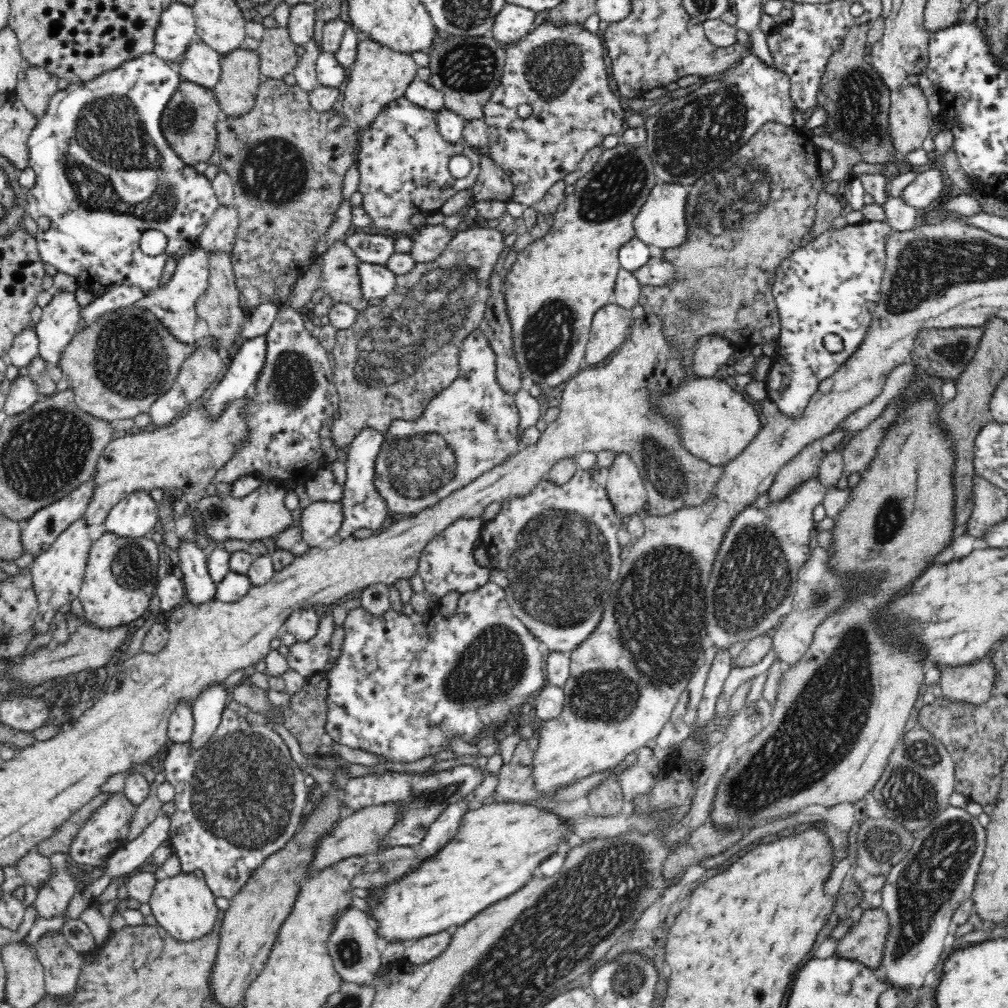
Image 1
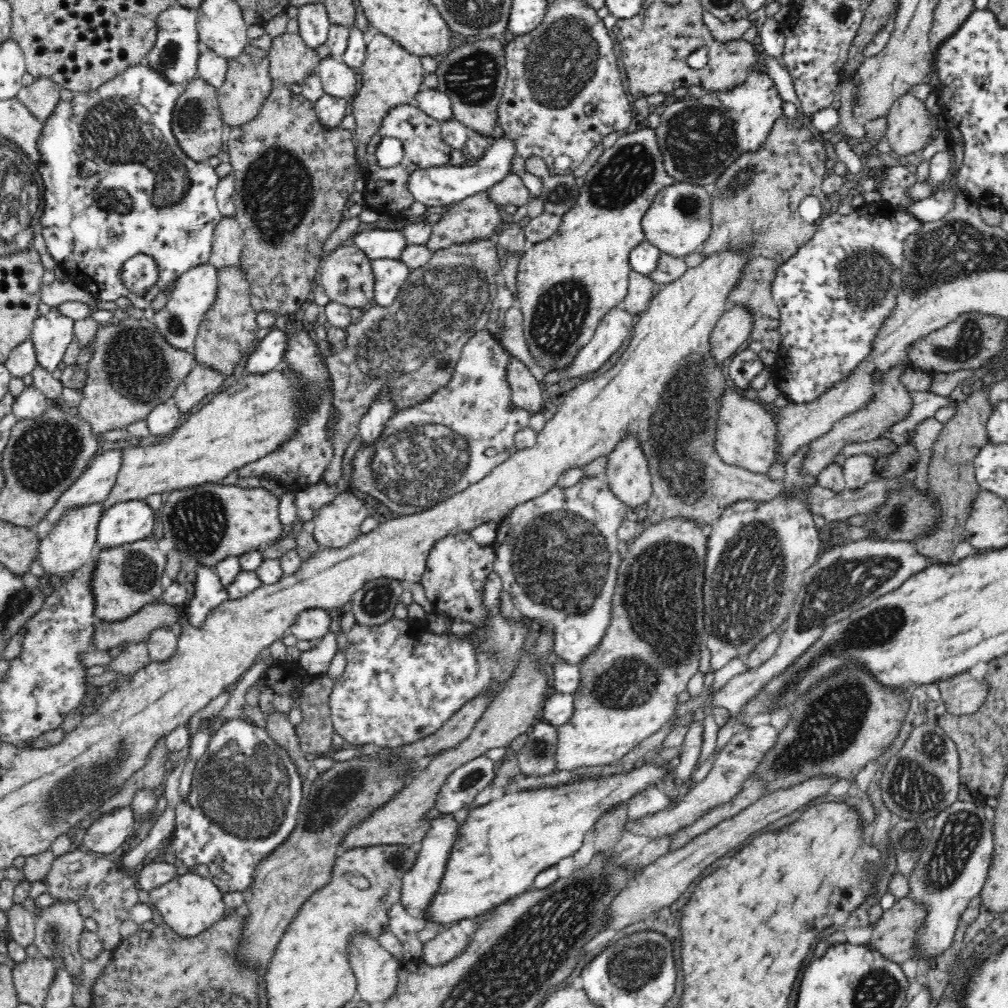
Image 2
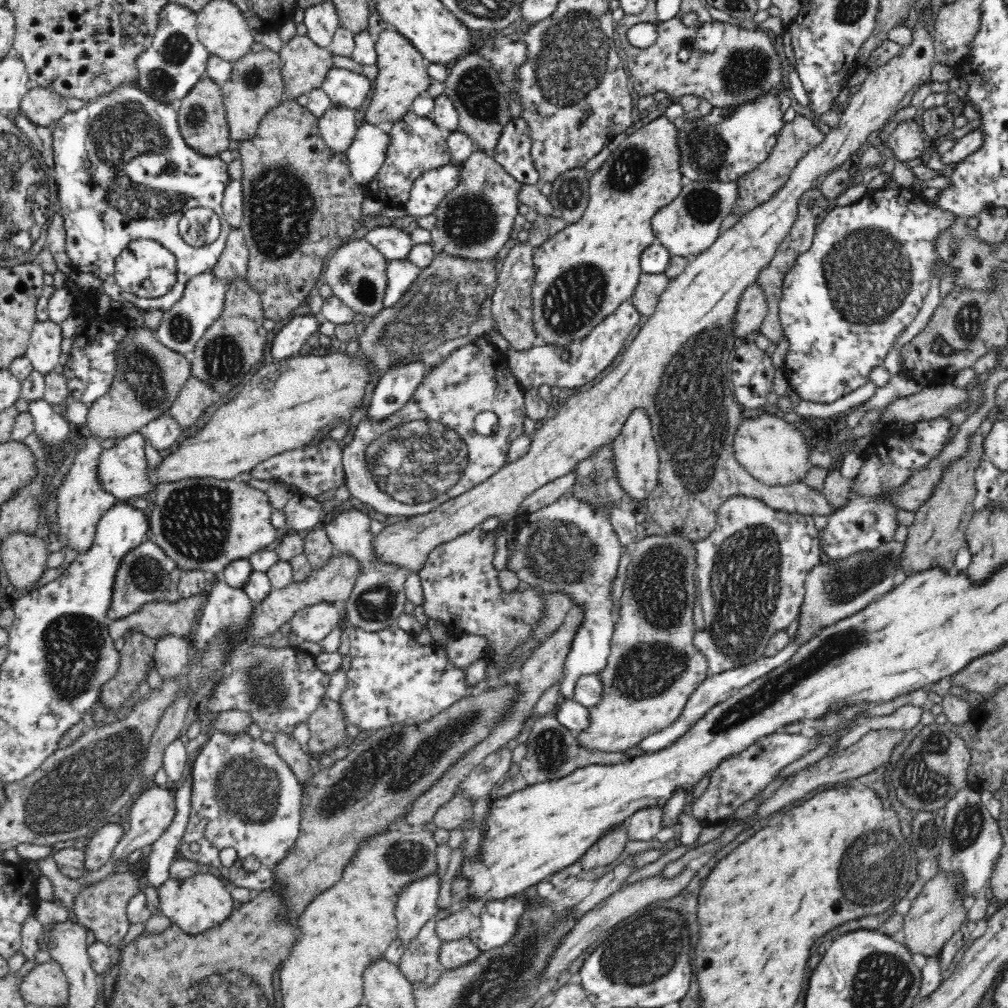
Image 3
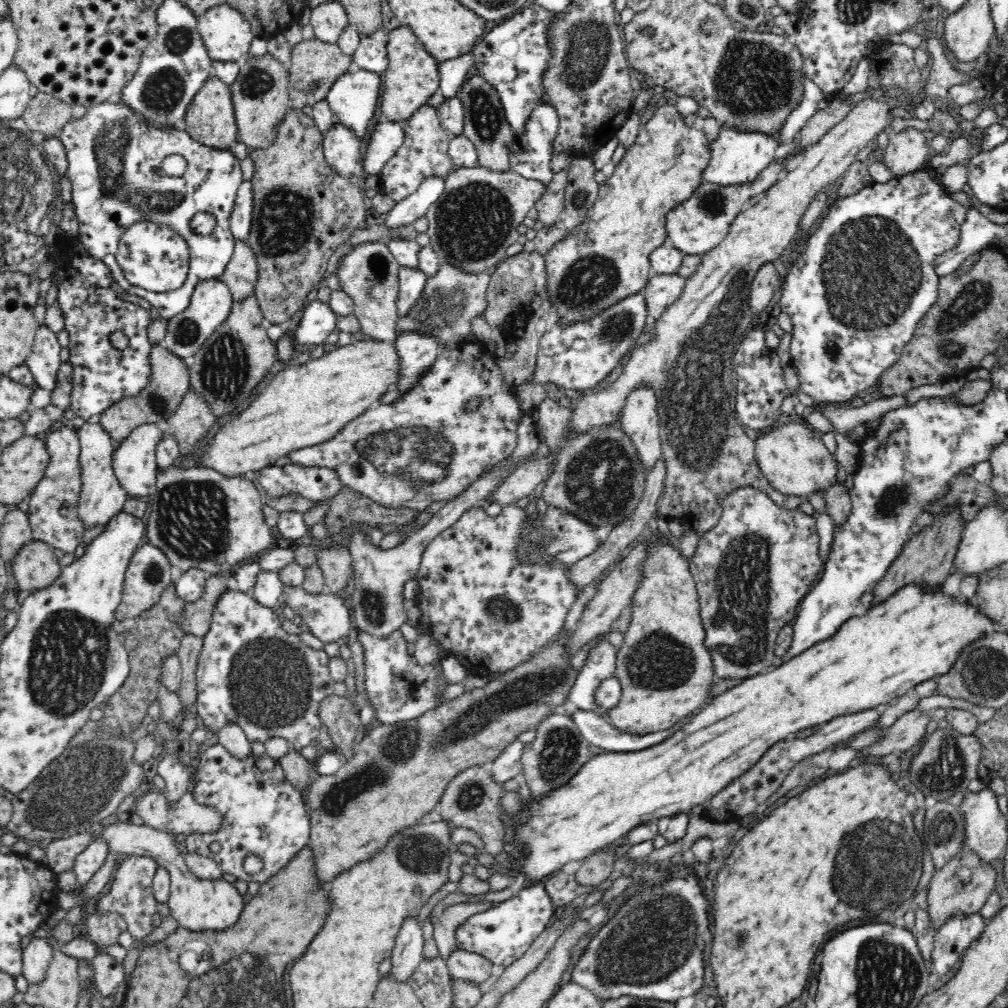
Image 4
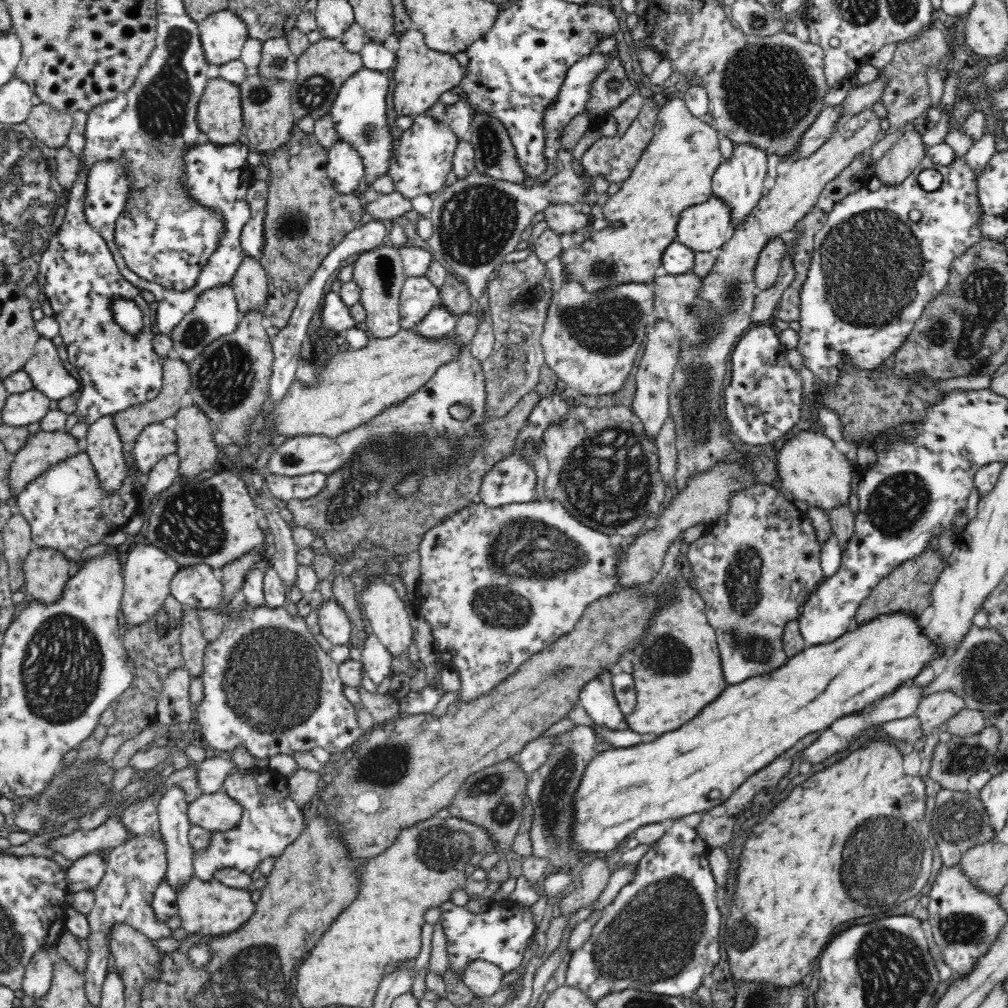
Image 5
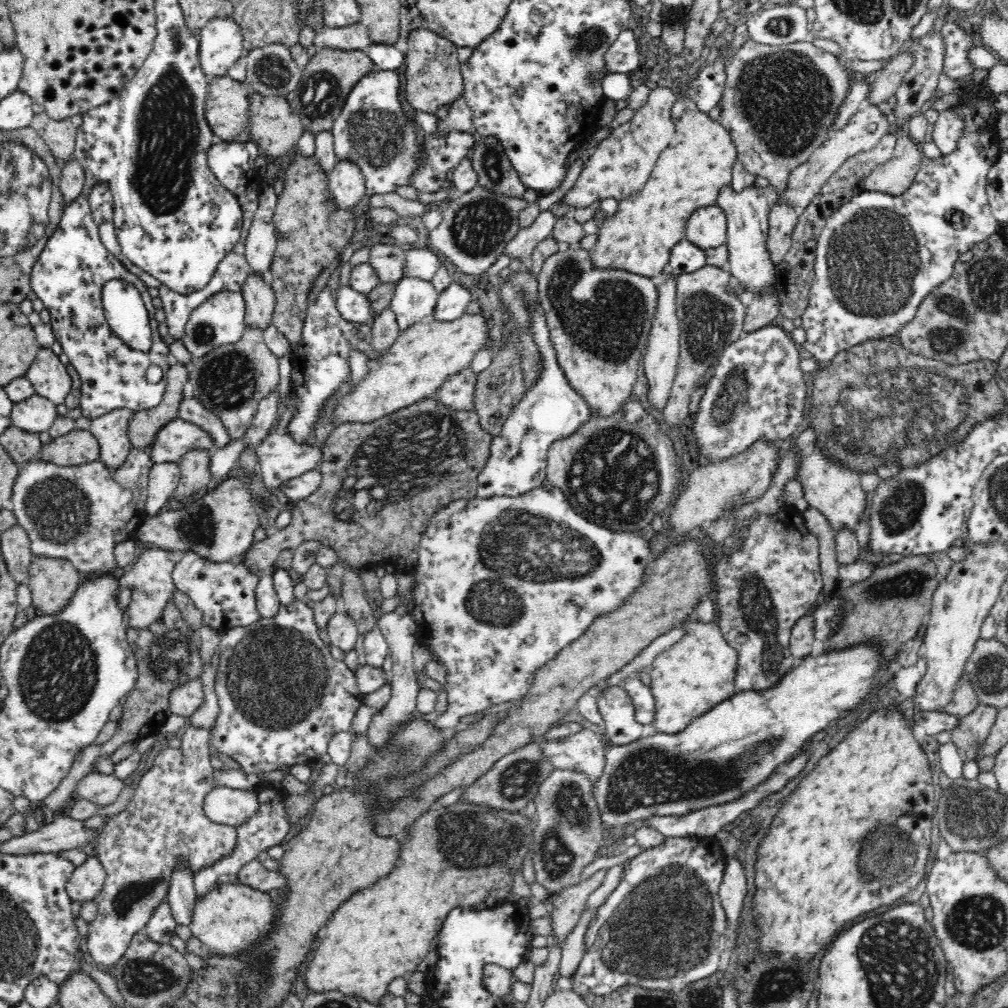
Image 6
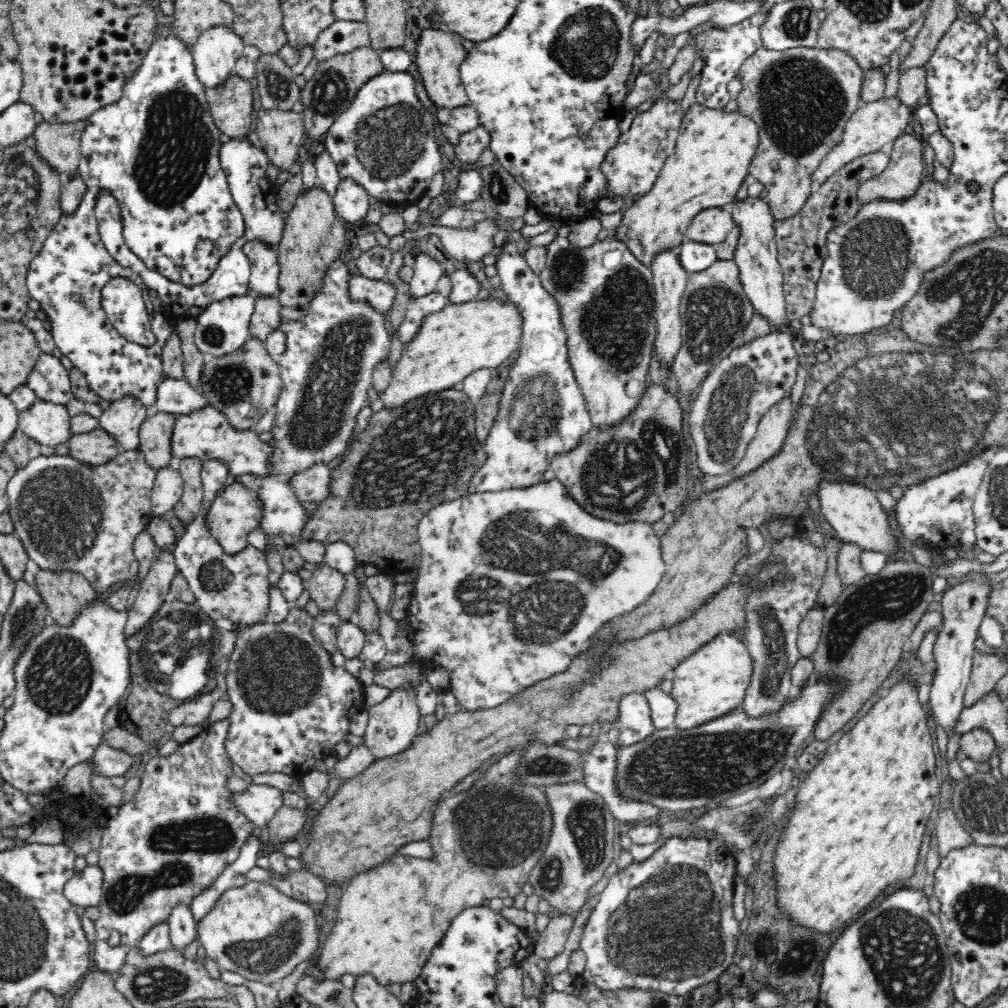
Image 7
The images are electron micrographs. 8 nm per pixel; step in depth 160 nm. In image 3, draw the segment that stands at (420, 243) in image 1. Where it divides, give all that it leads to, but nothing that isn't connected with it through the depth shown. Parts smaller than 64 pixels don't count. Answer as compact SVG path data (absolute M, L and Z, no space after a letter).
M477 147L464 160L462 167L464 184L450 191L435 210L437 221L431 229L429 243L436 253L445 252L472 260L495 260L498 251L514 236L512 224L514 216L518 216L520 204L516 194L521 184L502 170L491 155Z

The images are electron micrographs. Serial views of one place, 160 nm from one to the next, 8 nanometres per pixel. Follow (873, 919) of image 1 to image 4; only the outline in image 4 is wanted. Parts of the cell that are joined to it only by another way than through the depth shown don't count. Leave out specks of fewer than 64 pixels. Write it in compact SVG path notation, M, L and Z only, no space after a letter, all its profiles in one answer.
M970 851L960 852L945 864L941 870L934 872L927 887L928 898L926 902L927 916L934 932L938 932L950 918L956 915L973 915L978 913L982 904L990 897L996 885L996 870L978 859L978 855Z

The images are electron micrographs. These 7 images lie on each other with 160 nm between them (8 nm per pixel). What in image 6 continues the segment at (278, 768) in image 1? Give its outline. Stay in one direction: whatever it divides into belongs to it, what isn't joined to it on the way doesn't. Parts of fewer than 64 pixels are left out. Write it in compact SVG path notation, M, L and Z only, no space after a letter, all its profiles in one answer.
M258 784L254 788L248 788L258 795L258 810L248 818L244 825L236 827L236 846L226 854L224 858L219 859L216 863L207 868L194 872L194 882L198 897L206 895L211 889L219 887L225 883L238 883L238 872L246 867L250 862L257 860L258 854L272 848L272 846L281 846L292 825L291 820L285 807L286 794L284 789L274 784Z

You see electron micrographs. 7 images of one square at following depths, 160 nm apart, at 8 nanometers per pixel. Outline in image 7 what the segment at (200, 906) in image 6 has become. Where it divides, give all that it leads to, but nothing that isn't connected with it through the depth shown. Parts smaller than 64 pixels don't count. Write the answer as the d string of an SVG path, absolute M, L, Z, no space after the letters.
M248 881L245 886L229 889L208 914L197 922L199 944L218 966L238 972L248 980L260 980L266 985L282 980L300 962L313 956L318 950L319 934L314 910L307 903L282 894L269 881Z

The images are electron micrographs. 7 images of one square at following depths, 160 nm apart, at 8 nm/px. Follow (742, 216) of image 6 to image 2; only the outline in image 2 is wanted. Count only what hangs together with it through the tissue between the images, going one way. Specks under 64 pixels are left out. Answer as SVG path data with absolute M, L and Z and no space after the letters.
M750 70L746 80L730 90L704 90L700 98L686 96L668 105L660 114L660 124L654 128L666 173L675 183L689 183L704 188L713 184L741 154L754 152L764 144L774 120L783 115L783 103L779 90L768 73Z

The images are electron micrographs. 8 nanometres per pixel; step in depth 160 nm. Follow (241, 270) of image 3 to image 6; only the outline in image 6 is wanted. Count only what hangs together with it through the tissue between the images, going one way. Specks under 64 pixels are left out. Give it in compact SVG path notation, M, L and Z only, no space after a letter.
M251 271L241 288L245 323L264 330L272 320L275 294L267 277Z

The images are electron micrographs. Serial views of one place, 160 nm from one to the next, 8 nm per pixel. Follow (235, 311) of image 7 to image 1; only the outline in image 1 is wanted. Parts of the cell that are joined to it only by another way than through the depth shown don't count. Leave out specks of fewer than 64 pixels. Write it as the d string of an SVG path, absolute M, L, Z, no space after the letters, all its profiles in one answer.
M199 246L186 250L177 259L174 272L168 282L160 284L156 290L150 294L146 293L144 298L140 298L133 305L142 307L150 311L158 320L174 335L179 341L193 343L196 340L194 326L196 326L197 312L196 301L202 296L208 284L208 253Z

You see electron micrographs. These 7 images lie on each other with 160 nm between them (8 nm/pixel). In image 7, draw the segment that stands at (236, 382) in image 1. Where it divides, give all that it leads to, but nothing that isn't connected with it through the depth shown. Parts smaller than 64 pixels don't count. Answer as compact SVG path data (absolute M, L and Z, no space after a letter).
M357 274L348 278L347 285L348 299L356 303L366 303L374 311L381 313L388 313L396 296L394 285L388 283L387 280L368 279Z

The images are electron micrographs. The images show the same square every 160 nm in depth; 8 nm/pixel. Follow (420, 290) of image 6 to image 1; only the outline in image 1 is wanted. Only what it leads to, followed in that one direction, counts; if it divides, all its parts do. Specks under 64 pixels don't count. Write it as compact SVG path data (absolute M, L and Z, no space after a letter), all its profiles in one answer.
M358 262L356 269L362 298L376 302L394 290L395 276L386 265Z

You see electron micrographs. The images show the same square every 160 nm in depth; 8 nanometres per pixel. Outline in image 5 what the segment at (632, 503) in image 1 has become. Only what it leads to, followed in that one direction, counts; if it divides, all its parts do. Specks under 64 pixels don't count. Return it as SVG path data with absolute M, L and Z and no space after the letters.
M668 321L651 322L647 326L647 344L636 372L636 392L632 405L633 414L641 421L646 434L654 440L662 430L669 415L669 391L672 372L678 362L678 328Z

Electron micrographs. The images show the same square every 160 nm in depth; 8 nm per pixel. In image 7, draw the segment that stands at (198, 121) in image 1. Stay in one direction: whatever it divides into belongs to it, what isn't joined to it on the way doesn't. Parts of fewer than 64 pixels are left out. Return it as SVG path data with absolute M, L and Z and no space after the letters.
M231 74L218 86L205 89L210 114L230 139L248 137L252 126L252 88L245 78Z

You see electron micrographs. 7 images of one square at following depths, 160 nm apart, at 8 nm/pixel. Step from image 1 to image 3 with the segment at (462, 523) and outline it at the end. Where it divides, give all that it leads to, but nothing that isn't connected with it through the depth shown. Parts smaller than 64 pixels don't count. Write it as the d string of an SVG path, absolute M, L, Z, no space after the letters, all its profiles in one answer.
M476 528L465 535L457 536L450 542L437 546L428 555L426 564L418 573L423 586L423 607L428 617L442 622L449 637L460 637L463 635L480 635L486 638L491 644L491 649L486 656L495 654L510 654L510 650L528 638L532 628L542 616L544 596L538 589L520 587L515 593L502 593L498 586L498 572L492 564L494 560L494 539L493 535L486 534Z

